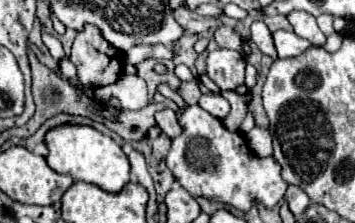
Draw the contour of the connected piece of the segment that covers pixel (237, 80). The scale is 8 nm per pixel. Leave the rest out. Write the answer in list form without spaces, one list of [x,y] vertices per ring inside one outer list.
[[[218,48],[210,52],[206,58],[208,76],[220,90],[236,90],[238,86],[242,86],[244,66],[246,66],[246,60],[236,50]]]

